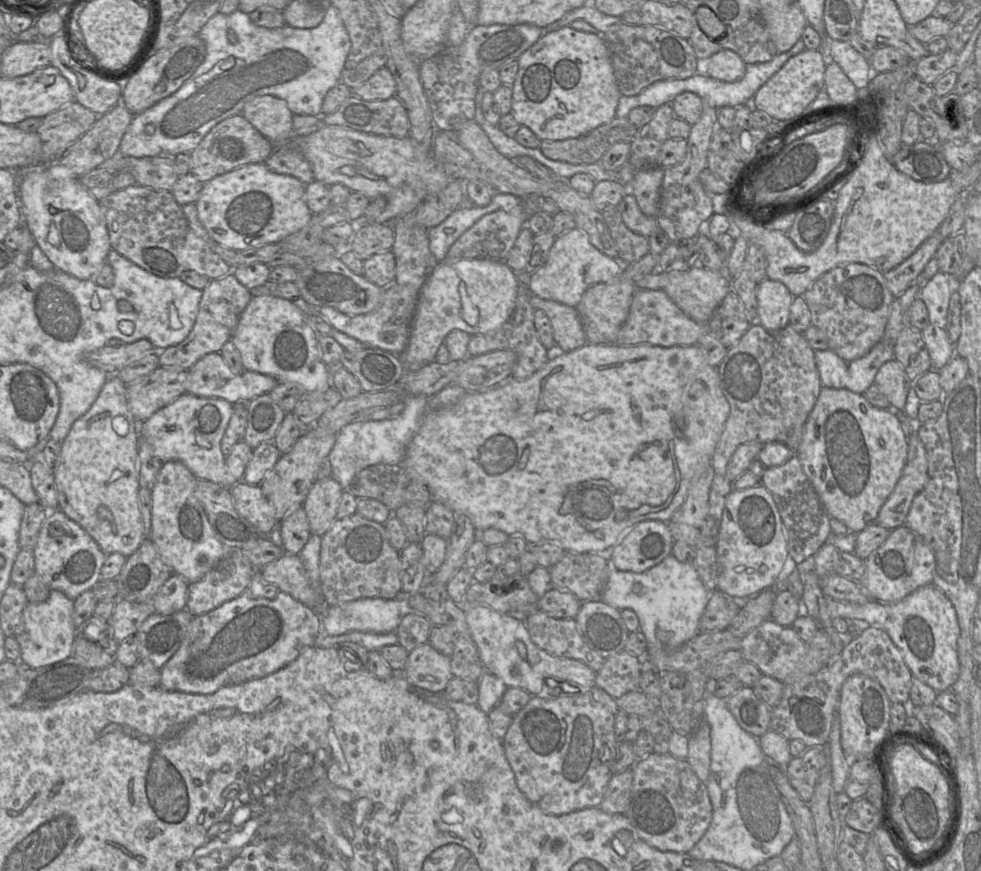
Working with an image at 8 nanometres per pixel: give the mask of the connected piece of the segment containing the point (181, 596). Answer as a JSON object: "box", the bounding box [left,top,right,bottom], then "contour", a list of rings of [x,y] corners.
{"box":[152,573,188,615],"contour":[[[172,573],[152,598],[155,613],[168,615],[185,609],[188,584],[183,577]]]}

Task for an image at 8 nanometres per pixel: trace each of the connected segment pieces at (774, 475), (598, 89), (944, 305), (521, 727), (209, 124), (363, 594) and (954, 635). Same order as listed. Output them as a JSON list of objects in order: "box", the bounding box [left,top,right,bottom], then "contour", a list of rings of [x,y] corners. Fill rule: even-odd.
[{"box":[761,454,832,564],"contour":[[[794,454],[786,463],[764,469],[761,483],[769,490],[778,507],[788,546],[788,555],[798,564],[813,556],[832,533],[830,515]]]},{"box":[511,26,621,141],"contour":[[[570,26],[544,33],[518,57],[518,73],[512,85],[511,114],[541,141],[566,140],[589,134],[616,117],[621,93],[618,88],[608,47],[601,34],[575,30]]]},{"box":[920,271,952,329],"contour":[[[939,271],[929,280],[920,283],[920,298],[927,307],[930,324],[945,329],[952,295],[946,274]]]},{"box":[502,685,618,815],"contour":[[[593,685],[590,688],[586,688],[584,689],[584,691],[582,693],[580,693],[579,695],[572,695],[572,696],[559,696],[557,698],[552,698],[552,699],[547,699],[547,698],[543,698],[540,696],[532,696],[531,699],[529,700],[529,702],[516,714],[513,715],[513,720],[511,725],[509,726],[504,738],[502,739],[502,744],[504,747],[504,752],[505,752],[505,756],[507,761],[509,762],[511,769],[514,772],[515,775],[515,779],[516,779],[516,784],[518,786],[518,788],[520,789],[520,791],[526,796],[526,798],[532,802],[533,804],[537,805],[541,810],[543,810],[546,813],[549,814],[553,814],[553,815],[562,815],[562,814],[566,814],[566,813],[570,813],[576,810],[580,810],[580,809],[584,809],[584,808],[588,808],[588,807],[598,807],[603,799],[604,793],[605,793],[605,788],[610,780],[610,778],[612,777],[612,772],[610,769],[610,764],[613,762],[613,760],[616,757],[616,753],[617,753],[617,745],[618,745],[618,741],[615,735],[615,717],[616,714],[618,712],[618,705],[616,703],[616,700],[610,696],[605,690],[603,690],[602,688]],[[606,748],[609,748],[609,750],[611,750],[611,762],[608,761],[603,761],[602,757],[604,754],[604,751]]]},{"box":[119,2,351,158],"contour":[[[327,2],[324,4],[323,20],[318,26],[314,28],[301,29],[301,28],[296,28],[289,25],[284,25],[283,27],[273,28],[273,29],[264,28],[264,27],[255,25],[250,19],[249,14],[246,14],[240,10],[236,10],[229,15],[225,15],[220,12],[215,14],[203,26],[198,36],[205,43],[206,54],[205,54],[204,60],[197,67],[195,72],[182,84],[182,86],[176,92],[160,100],[159,102],[155,103],[151,107],[147,108],[146,110],[138,114],[135,114],[132,117],[132,120],[128,128],[126,129],[126,132],[120,142],[119,153],[121,155],[141,158],[141,157],[155,157],[155,156],[174,157],[180,153],[189,153],[197,147],[197,145],[204,138],[204,136],[217,123],[219,123],[220,121],[230,116],[241,114],[243,107],[247,102],[249,102],[250,100],[252,100],[257,96],[262,96],[262,95],[273,95],[283,99],[287,103],[289,109],[293,114],[322,116],[321,108],[322,108],[322,102],[323,102],[324,96],[332,87],[334,87],[338,82],[341,81],[341,72],[342,72],[345,60],[347,58],[347,55],[349,53],[349,50],[351,48],[350,38],[348,36],[348,33],[345,29],[345,26],[343,24],[343,21],[340,17],[338,10],[333,5],[330,5]],[[229,29],[234,30],[237,34],[238,42],[236,44],[231,44],[228,41],[227,31]]]},{"box":[319,512,403,607],"contour":[[[358,512],[337,518],[321,537],[319,580],[321,599],[328,607],[360,598],[403,596],[400,552],[392,547],[384,524],[368,520]]]},{"box":[827,583,961,693],"contour":[[[933,583],[916,589],[896,603],[869,601],[857,604],[827,598],[827,608],[832,619],[860,619],[886,631],[900,649],[912,675],[937,693],[950,690],[957,681],[960,672],[958,639],[961,633],[957,613],[950,599]]]}]

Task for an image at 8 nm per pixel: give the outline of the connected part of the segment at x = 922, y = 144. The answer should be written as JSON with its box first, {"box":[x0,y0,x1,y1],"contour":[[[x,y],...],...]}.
{"box":[893,131,951,183],"contour":[[[936,131],[934,137],[930,139],[919,139],[913,145],[902,145],[899,151],[893,157],[893,165],[896,167],[898,171],[901,173],[913,178],[914,180],[923,182],[923,183],[935,183],[940,182],[949,177],[951,173],[951,168],[945,161],[942,153],[940,152],[940,143],[936,137]]]}

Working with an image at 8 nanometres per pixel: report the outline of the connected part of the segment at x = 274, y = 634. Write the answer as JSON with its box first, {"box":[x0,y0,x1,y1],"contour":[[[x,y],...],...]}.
{"box":[159,590,322,694],"contour":[[[279,590],[275,598],[267,599],[254,598],[247,592],[244,592],[238,597],[221,604],[215,609],[192,618],[179,648],[160,669],[161,680],[159,685],[167,691],[208,694],[228,685],[243,683],[248,680],[264,677],[287,666],[307,647],[314,646],[315,639],[321,632],[322,623],[321,616],[318,611],[304,605],[300,601],[293,598],[290,594]]]}

